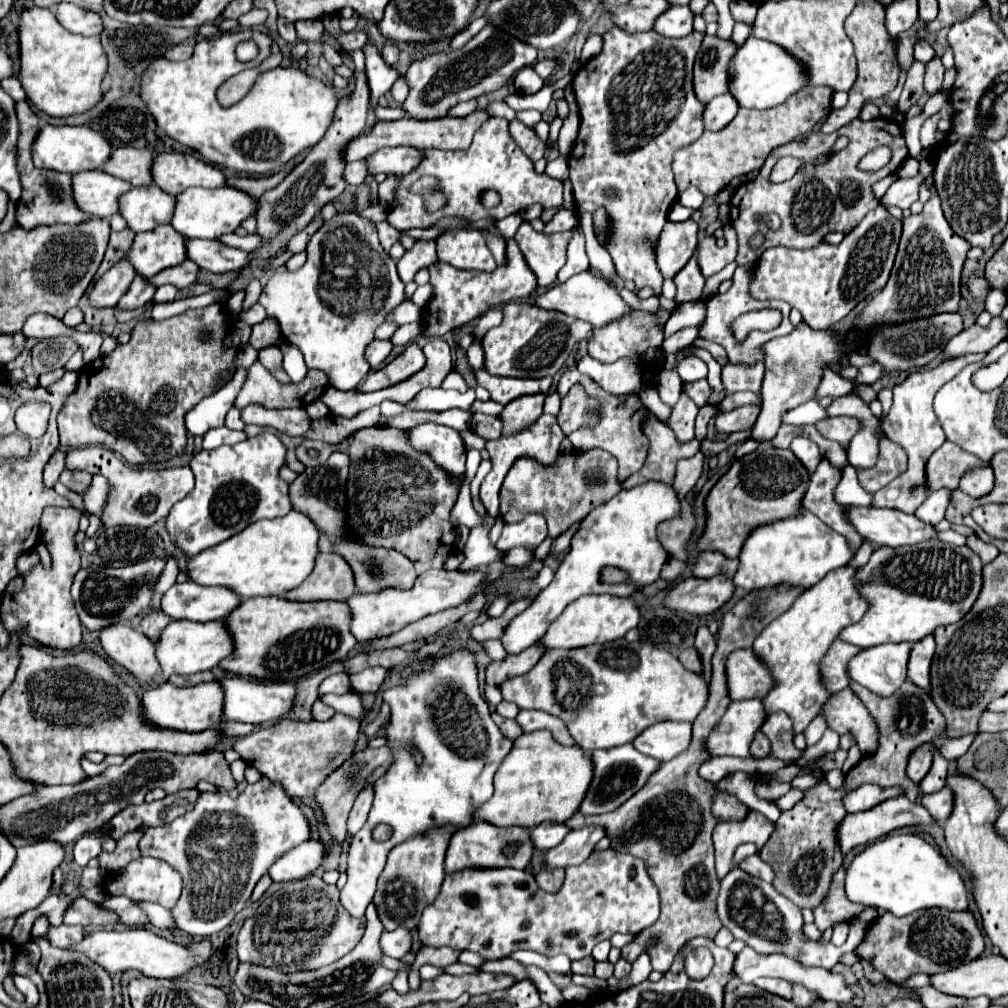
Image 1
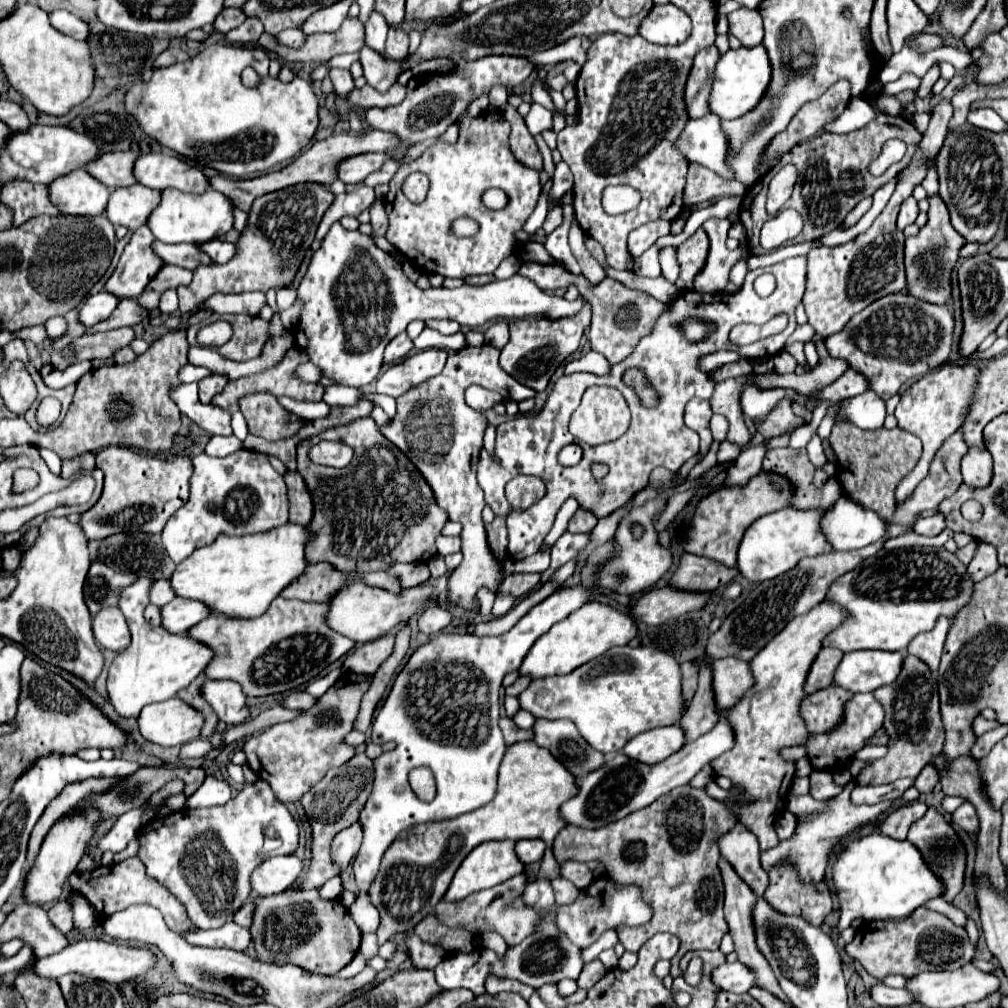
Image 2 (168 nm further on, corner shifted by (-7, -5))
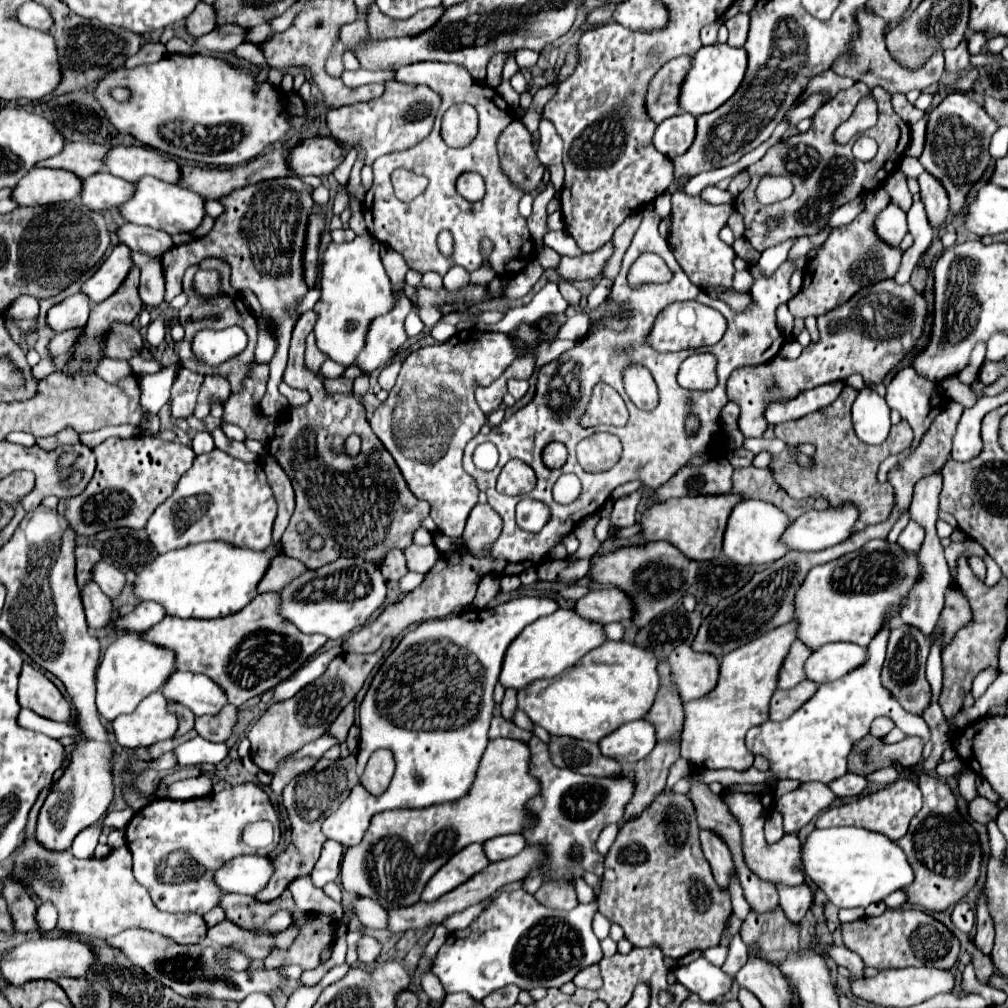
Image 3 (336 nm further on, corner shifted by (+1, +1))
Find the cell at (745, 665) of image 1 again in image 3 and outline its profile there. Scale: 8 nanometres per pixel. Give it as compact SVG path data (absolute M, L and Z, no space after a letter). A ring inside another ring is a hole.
M679 644L669 654L669 666L671 682L679 690L683 702L705 696L705 692L713 690L713 684L717 684L719 660L711 654L693 652L687 644Z

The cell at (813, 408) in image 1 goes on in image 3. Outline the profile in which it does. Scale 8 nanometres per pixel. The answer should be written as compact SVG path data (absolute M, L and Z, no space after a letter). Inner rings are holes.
M863 388L853 402L853 426L865 444L881 444L891 430L891 408L875 390Z

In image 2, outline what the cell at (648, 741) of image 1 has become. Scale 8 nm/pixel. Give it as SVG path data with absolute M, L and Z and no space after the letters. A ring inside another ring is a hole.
M677 724L667 728L653 728L647 730L645 734L639 734L637 738L633 738L633 742L629 742L629 746L625 746L623 752L629 754L629 758L637 758L637 762L659 764L677 750L681 750L683 744L685 732Z

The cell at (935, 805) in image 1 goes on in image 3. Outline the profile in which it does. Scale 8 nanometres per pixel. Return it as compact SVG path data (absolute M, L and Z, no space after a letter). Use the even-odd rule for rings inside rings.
M975 798L973 802L969 802L969 816L981 824L987 824L991 820L995 820L999 814L999 806L989 802L987 798Z

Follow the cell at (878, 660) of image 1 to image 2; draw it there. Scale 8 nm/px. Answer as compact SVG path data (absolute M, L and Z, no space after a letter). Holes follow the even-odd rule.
M849 652L837 668L835 684L853 692L873 692L897 680L903 668L903 660L905 652Z

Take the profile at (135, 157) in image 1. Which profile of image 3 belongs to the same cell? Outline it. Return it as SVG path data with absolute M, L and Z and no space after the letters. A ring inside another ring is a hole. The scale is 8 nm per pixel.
M67 142L57 156L41 160L37 166L61 168L61 170L73 172L79 178L85 178L103 168L101 156L105 156L107 150L109 146L95 144L95 142Z

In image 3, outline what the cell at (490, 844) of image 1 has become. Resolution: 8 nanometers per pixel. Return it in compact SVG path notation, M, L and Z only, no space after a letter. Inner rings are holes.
M471 844L469 848L463 848L461 852L457 852L457 856L453 856L435 872L435 876L427 882L425 890L421 892L421 900L431 902L441 898L443 894L457 888L457 884L463 884L473 874L481 872L481 868L485 868L487 864L489 860L485 860L481 844Z

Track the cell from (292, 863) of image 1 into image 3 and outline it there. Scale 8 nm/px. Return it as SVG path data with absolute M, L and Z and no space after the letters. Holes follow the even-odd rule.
M237 856L225 862L213 876L217 888L223 892L257 894L269 882L273 864L269 856Z

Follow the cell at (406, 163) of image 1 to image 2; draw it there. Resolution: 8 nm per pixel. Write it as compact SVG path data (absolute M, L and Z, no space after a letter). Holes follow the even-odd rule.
M359 154L357 158L349 158L349 162L341 162L339 178L345 184L363 184L363 180L381 170L387 160L391 160L389 154Z

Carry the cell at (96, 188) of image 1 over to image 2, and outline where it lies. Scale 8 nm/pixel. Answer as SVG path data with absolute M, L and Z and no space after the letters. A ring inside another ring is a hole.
M75 170L69 178L57 178L49 184L53 204L63 214L99 216L105 212L111 190L93 178L87 170Z

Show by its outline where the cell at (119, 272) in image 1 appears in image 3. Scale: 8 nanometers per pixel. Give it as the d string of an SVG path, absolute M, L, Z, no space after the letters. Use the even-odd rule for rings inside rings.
M81 294L69 296L47 312L47 326L53 332L81 328L81 324L85 324L85 320L89 318L89 308L91 308L91 304L85 302L85 296L81 296Z

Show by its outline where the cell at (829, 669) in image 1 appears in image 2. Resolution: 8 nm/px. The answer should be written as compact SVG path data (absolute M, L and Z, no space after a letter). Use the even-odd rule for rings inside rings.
M821 648L817 660L811 666L809 678L807 678L807 694L819 692L823 688L829 688L833 684L837 666L843 658L841 650L833 650L833 648Z

